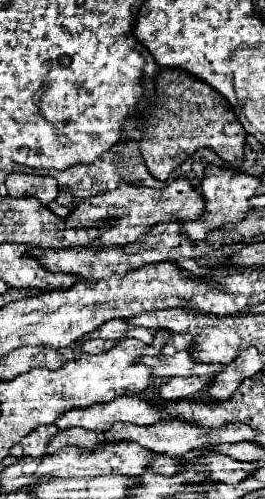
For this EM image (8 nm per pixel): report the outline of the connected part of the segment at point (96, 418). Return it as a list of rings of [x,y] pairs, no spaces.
[[[124,395],[108,403],[92,405],[86,409],[72,409],[56,419],[56,427],[58,429],[82,427],[92,431],[104,431],[108,429],[108,425],[114,425],[116,421],[126,421],[126,423],[146,427],[160,421],[160,417],[158,417],[158,409],[148,401]]]

